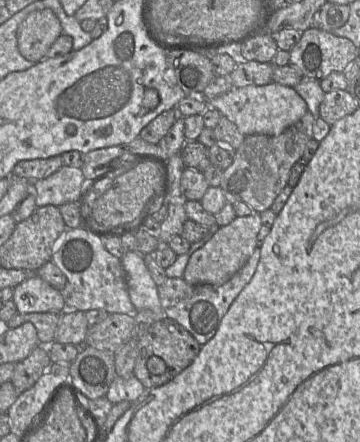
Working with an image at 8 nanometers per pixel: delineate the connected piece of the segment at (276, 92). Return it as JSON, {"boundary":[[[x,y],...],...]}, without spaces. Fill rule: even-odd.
{"boundary":[[[276,82],[262,86],[233,87],[222,95],[204,100],[207,102],[207,108],[216,109],[221,116],[234,123],[243,136],[253,134],[277,136],[300,120],[308,111],[305,100],[293,87]]]}

